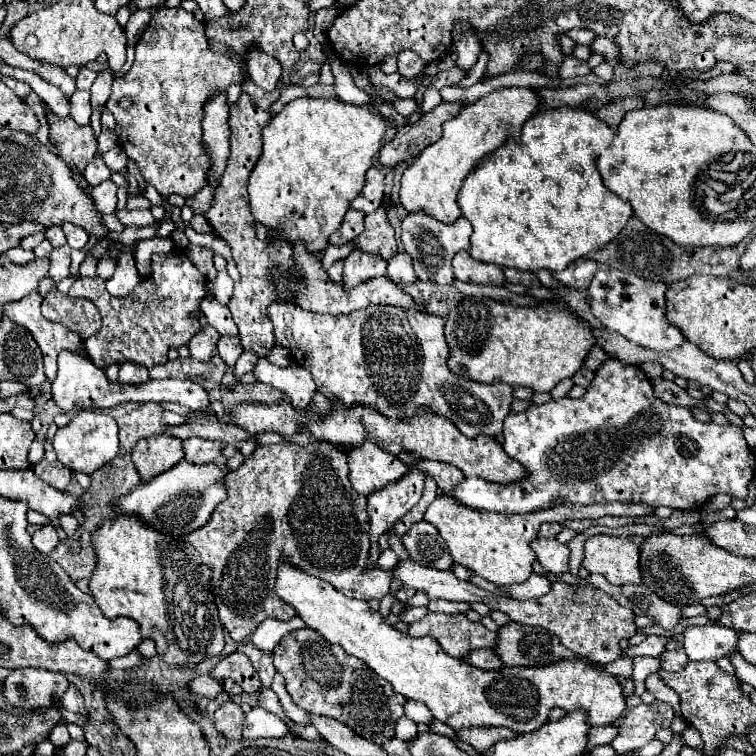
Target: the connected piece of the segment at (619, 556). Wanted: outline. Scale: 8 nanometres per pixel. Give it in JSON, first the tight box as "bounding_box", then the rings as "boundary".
{"bounding_box":[583,535,641,585],"boundary":[[[593,535],[585,541],[583,567],[603,575],[611,585],[639,585],[639,549],[641,541],[635,537]]]}

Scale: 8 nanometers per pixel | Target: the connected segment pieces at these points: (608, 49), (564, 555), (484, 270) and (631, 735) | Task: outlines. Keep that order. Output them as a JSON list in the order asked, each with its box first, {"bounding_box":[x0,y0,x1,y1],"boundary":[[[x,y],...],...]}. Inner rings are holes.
[{"bounding_box":[589,37,619,65],"boundary":[[[595,37],[595,41],[589,45],[589,49],[591,49],[591,55],[595,55],[595,53],[603,55],[605,63],[609,63],[609,65],[617,65],[619,63],[619,57],[617,57],[617,51],[615,51],[613,43],[603,39],[603,37]]]},{"bounding_box":[531,539,569,573],"boundary":[[[535,539],[531,541],[531,549],[535,551],[545,571],[551,571],[551,573],[569,571],[569,547],[559,543],[557,539]]]},{"bounding_box":[453,251,503,285],"boundary":[[[459,251],[453,257],[453,273],[459,281],[475,281],[485,285],[503,285],[503,269],[499,265],[477,261],[469,251]]]},{"bounding_box":[611,701,675,755],"boundary":[[[655,701],[653,705],[637,705],[623,717],[619,735],[611,741],[613,749],[619,755],[627,755],[645,743],[649,743],[655,733],[663,727],[669,727],[675,717],[675,711],[669,703]]]}]

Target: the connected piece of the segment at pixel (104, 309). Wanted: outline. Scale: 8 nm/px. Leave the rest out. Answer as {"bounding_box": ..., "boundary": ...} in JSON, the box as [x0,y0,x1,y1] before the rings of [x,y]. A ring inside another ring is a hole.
{"bounding_box":[69,253,205,367],"boundary":[[[183,253],[153,255],[153,273],[147,281],[133,289],[131,295],[115,299],[107,293],[105,281],[101,277],[79,277],[69,289],[71,297],[87,297],[101,311],[103,327],[95,337],[87,339],[87,355],[97,367],[107,367],[109,363],[135,361],[145,367],[153,367],[167,361],[167,349],[187,343],[195,331],[201,329],[191,313],[199,311],[199,301],[205,297],[205,277],[189,263]]]}

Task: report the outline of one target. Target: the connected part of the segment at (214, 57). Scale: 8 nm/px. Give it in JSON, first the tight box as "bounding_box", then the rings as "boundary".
{"bounding_box":[107,9,243,197],"boundary":[[[159,9],[141,39],[135,47],[135,61],[131,69],[115,79],[111,101],[107,101],[107,109],[115,115],[119,131],[119,145],[139,167],[147,183],[151,183],[161,195],[181,195],[191,197],[199,189],[205,187],[205,171],[207,171],[207,155],[203,155],[201,147],[201,119],[203,119],[203,103],[207,95],[215,89],[227,89],[231,83],[241,83],[243,75],[235,67],[235,63],[211,51],[209,41],[205,37],[205,25],[187,13],[185,9]]]}

